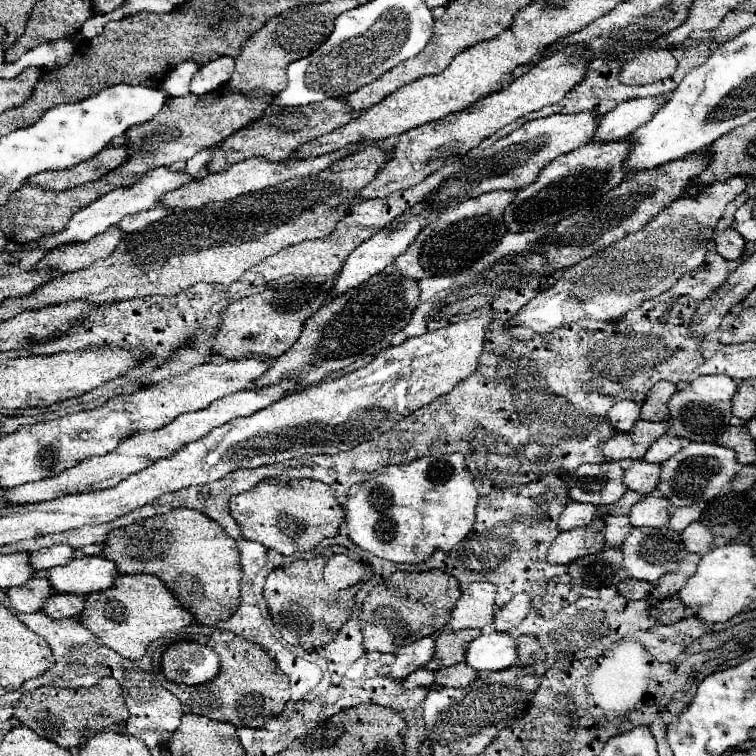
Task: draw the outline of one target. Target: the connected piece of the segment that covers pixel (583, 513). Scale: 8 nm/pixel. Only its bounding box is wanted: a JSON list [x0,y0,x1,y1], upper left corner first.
[558,502,596,530]

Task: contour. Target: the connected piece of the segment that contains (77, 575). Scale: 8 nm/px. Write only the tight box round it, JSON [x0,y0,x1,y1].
[46,556,118,594]

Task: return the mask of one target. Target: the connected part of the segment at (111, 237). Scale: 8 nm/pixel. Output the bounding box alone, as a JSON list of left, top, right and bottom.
[36,226,122,272]

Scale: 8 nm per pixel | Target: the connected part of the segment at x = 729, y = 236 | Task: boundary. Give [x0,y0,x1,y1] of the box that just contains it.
[716,228,744,260]

